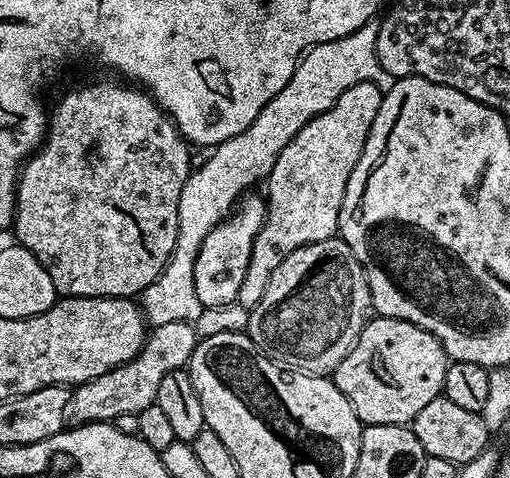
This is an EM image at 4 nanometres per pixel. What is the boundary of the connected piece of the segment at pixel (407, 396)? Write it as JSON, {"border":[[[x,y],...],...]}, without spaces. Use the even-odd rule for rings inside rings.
{"border":[[[373,315],[356,344],[338,362],[330,379],[346,394],[361,425],[411,425],[412,419],[436,396],[444,391],[444,379],[450,361],[444,347],[422,326],[389,316]]]}

